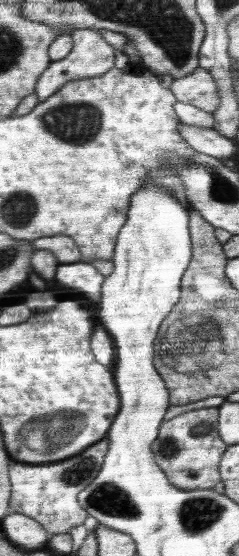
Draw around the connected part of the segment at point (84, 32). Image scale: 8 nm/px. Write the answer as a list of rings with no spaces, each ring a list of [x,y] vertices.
[[[88,27],[76,29],[71,33],[71,38],[73,39],[72,51],[60,61],[51,61],[46,71],[40,75],[35,89],[38,103],[46,101],[46,98],[56,93],[68,81],[104,75],[104,73],[114,68],[116,51],[114,51],[112,45],[108,45],[108,42],[104,41],[104,37],[98,31]]]

